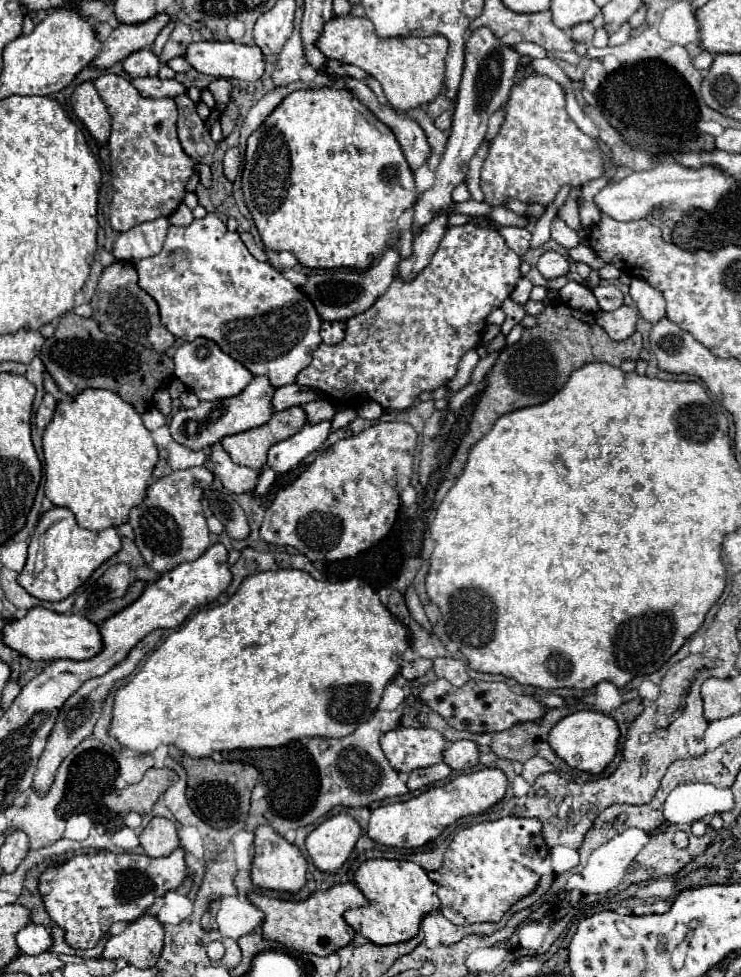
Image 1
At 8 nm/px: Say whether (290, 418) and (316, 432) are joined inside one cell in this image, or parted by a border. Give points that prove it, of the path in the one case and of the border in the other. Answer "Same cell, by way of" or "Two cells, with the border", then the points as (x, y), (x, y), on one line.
Two cells, with the border (266, 466), (269, 449), (275, 443), (289, 439), (289, 437), (298, 433), (308, 422)

